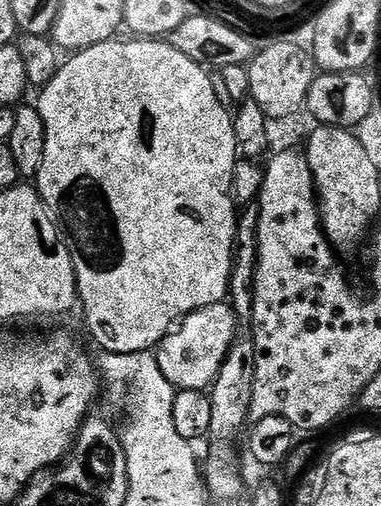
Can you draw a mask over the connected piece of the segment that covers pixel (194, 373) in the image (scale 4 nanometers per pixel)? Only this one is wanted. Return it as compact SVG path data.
M226 301L185 315L156 348L160 373L164 373L178 391L206 391L213 387L220 365L224 365L224 357L239 334L238 326L234 309Z

